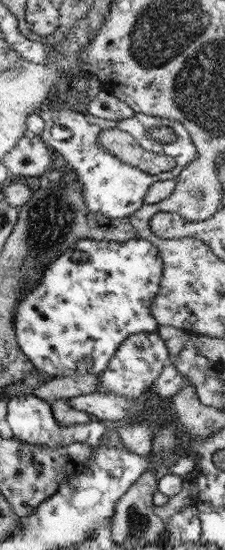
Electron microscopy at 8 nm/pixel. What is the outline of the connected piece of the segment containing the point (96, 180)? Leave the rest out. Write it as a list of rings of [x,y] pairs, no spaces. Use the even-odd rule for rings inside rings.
[[[48,108],[39,111],[38,115],[40,115],[44,121],[44,130],[40,135],[42,140],[56,153],[61,165],[75,169],[77,172],[79,181],[84,185],[84,200],[89,211],[103,216],[109,216],[111,218],[129,218],[132,216],[144,204],[146,192],[156,183],[156,181],[175,181],[180,170],[189,162],[192,162],[198,154],[196,145],[193,143],[192,137],[189,135],[188,129],[185,128],[183,124],[179,125],[179,123],[175,123],[175,120],[173,121],[173,119],[169,118],[153,117],[149,114],[134,112],[134,114],[127,119],[111,121],[99,117],[93,117],[88,113],[83,114],[75,110],[49,110]],[[157,126],[167,126],[174,129],[176,134],[179,135],[179,143],[177,143],[175,147],[149,147],[148,145],[141,145],[141,131],[145,131],[145,129],[149,129],[149,127]],[[111,128],[117,128],[130,133],[137,140],[137,143],[140,146],[143,146],[143,149],[174,157],[176,161],[176,169],[174,171],[166,171],[163,175],[154,176],[145,174],[144,171],[141,171],[141,169],[135,167],[133,164],[129,165],[125,162],[121,162],[119,158],[108,153],[108,150],[104,149],[103,146],[99,144],[100,133],[103,132],[104,129]]]

